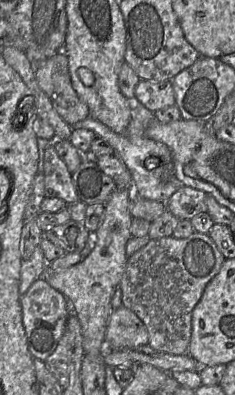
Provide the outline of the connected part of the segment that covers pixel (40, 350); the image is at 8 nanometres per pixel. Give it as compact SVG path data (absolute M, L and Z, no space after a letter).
M44 279L35 281L20 299L22 321L28 342L28 349L34 358L45 361L56 349L61 339L71 308L66 297Z

